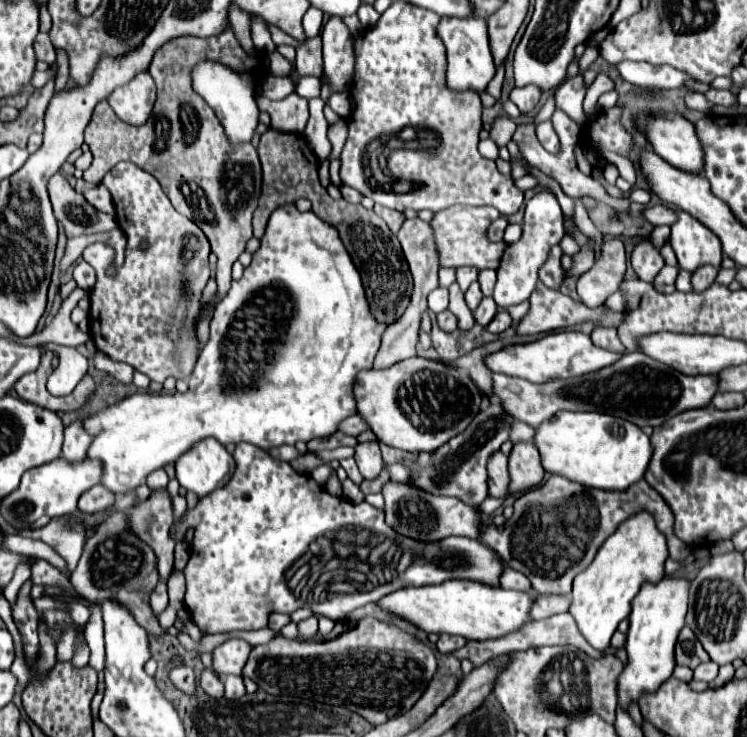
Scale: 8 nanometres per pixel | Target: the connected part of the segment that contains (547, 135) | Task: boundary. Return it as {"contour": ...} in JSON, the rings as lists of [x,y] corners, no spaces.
{"contour":[[[550,120],[540,122],[540,124],[536,126],[536,136],[538,136],[540,144],[542,144],[548,152],[552,152],[552,154],[558,154],[558,152],[560,152],[560,140],[558,140],[558,134],[554,132],[554,126],[552,126]]]}

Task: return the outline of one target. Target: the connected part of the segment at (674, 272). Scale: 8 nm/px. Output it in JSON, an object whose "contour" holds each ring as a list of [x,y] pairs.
{"contour":[[[664,266],[658,272],[654,284],[674,284],[676,282],[676,276],[678,276],[678,266]]]}

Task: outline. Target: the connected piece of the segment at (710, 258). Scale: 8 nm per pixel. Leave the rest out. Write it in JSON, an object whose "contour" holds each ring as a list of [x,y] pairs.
{"contour":[[[678,210],[678,222],[672,226],[672,236],[670,238],[672,238],[672,248],[676,252],[676,258],[678,258],[678,266],[682,270],[696,272],[696,268],[706,266],[706,264],[710,264],[714,268],[720,268],[722,244],[720,244],[718,236],[712,234],[712,230],[708,230],[704,224],[696,222],[696,218]]]}

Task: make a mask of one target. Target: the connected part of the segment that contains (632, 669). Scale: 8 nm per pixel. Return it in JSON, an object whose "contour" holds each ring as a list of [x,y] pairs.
{"contour":[[[666,576],[660,582],[644,582],[632,602],[630,630],[626,636],[628,666],[618,680],[618,704],[626,710],[630,700],[638,700],[642,692],[654,692],[674,670],[674,644],[684,626],[688,610],[688,588],[690,580]]]}

